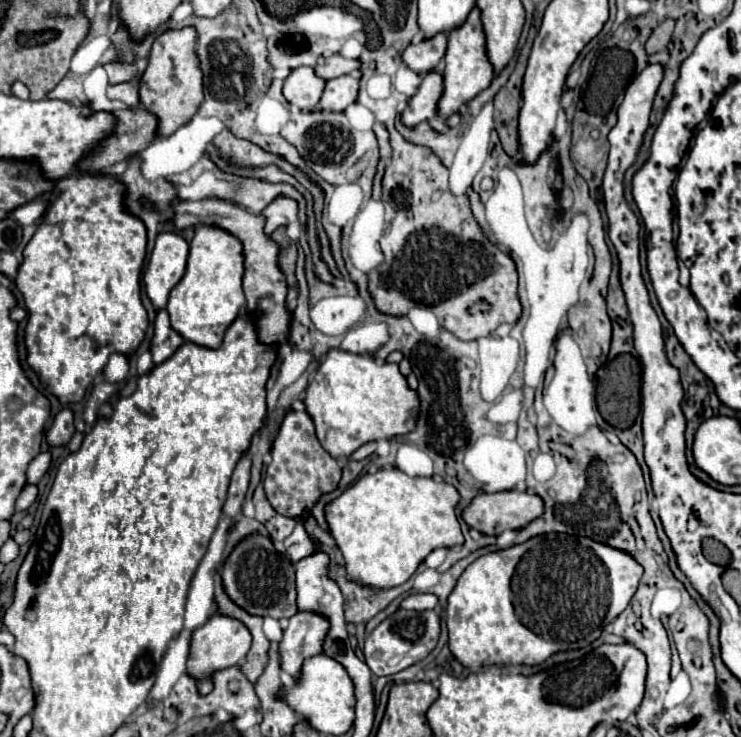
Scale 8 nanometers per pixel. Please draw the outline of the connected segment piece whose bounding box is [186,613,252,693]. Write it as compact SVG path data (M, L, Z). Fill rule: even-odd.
M222 613L212 615L212 619L206 625L198 627L192 633L192 645L190 645L190 655L188 655L186 665L188 665L188 673L198 679L200 693L210 693L212 691L210 673L216 669L224 669L224 667L240 663L240 659L246 657L246 653L250 649L250 643L252 643L252 635L250 635L248 627L242 621L222 615Z

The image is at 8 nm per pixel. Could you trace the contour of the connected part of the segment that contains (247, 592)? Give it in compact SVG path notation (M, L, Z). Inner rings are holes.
M248 535L246 539L242 539L226 559L222 569L226 593L236 605L240 605L252 615L276 617L276 619L290 619L298 611L294 609L296 601L294 577L296 575L292 561L282 553L278 553L272 541L262 535Z

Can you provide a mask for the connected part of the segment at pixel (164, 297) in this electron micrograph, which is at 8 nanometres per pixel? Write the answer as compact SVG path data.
M166 231L156 237L150 263L144 271L146 293L156 309L166 307L170 291L186 271L188 253L190 253L190 245L182 235Z

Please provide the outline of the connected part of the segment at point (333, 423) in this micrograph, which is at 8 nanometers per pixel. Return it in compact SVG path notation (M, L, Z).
M330 349L306 389L304 405L314 421L320 445L336 459L348 459L358 447L410 433L418 421L418 391L410 389L396 363L374 363L372 357Z

